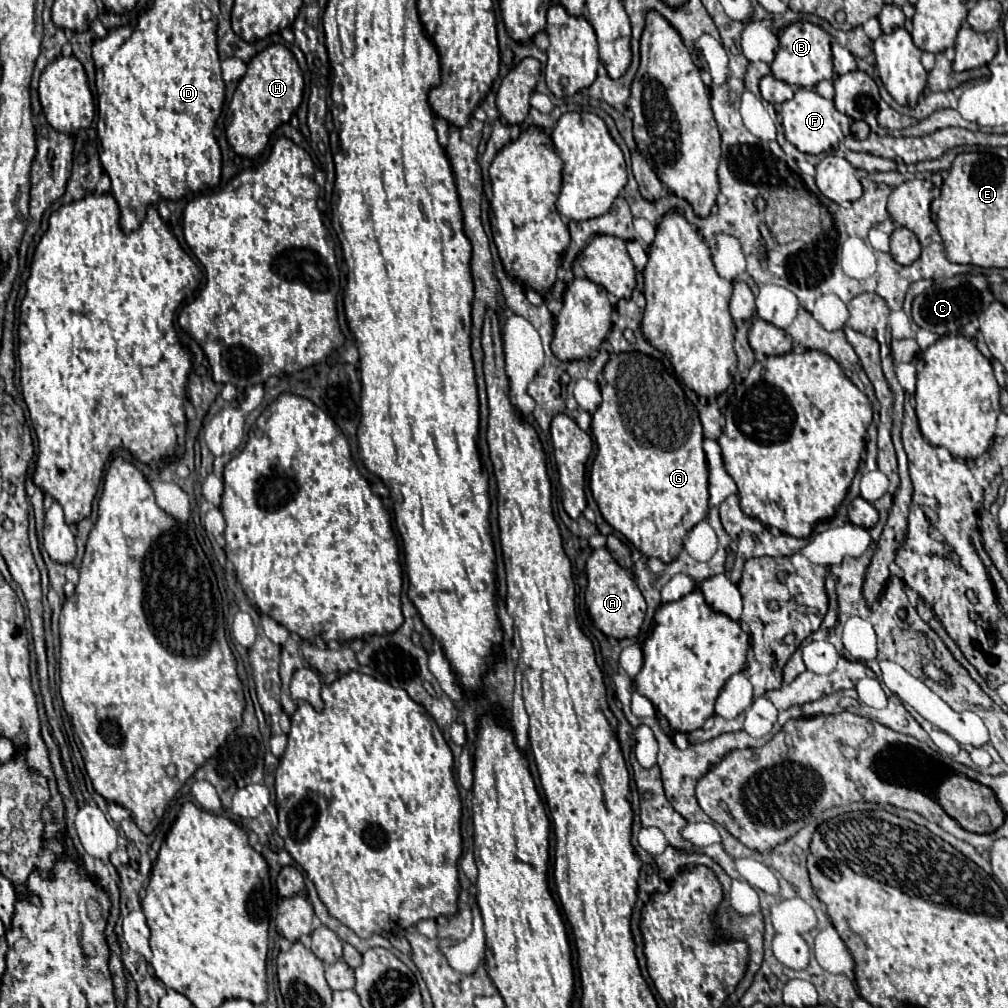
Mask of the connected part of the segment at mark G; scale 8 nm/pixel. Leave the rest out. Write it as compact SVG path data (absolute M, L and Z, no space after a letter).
M640 352L612 354L610 362L604 368L604 382L600 384L600 390L602 390L602 404L592 416L592 436L594 436L596 446L598 446L598 454L596 454L596 460L594 460L590 471L590 490L594 494L594 500L596 500L598 508L600 508L602 518L614 530L624 534L624 538L630 540L630 544L634 544L646 558L658 558L664 564L670 564L674 558L678 558L678 554L682 550L684 536L698 522L702 522L708 516L708 466L706 466L706 454L702 450L704 438L702 438L702 426L700 426L700 420L698 420L698 412L696 412L694 404L686 398L682 384L664 370L662 362L654 360L654 358L646 356L646 354L640 354Z

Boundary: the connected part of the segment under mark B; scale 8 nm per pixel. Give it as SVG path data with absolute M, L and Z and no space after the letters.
M796 22L788 26L780 34L780 48L772 62L772 74L786 82L804 88L814 88L822 80L830 80L834 76L832 68L832 50L830 50L830 36L812 22Z

